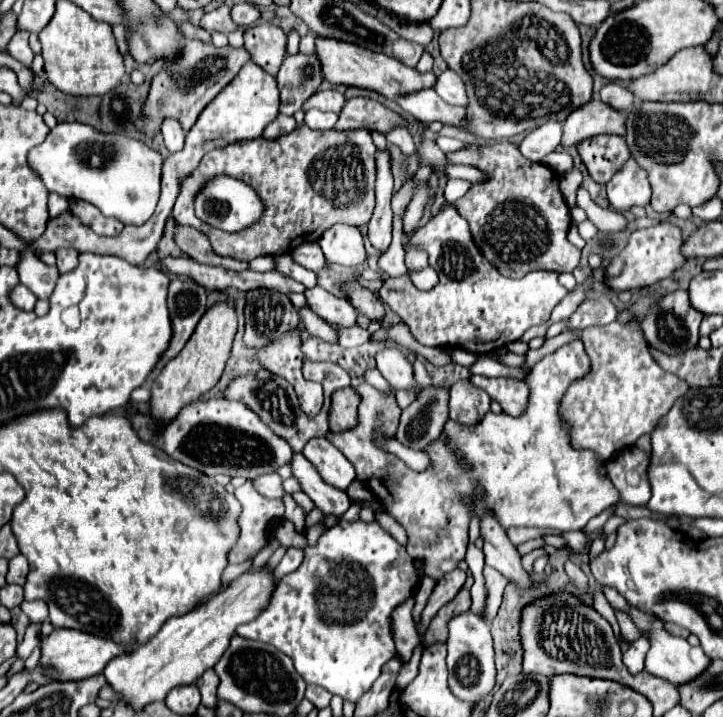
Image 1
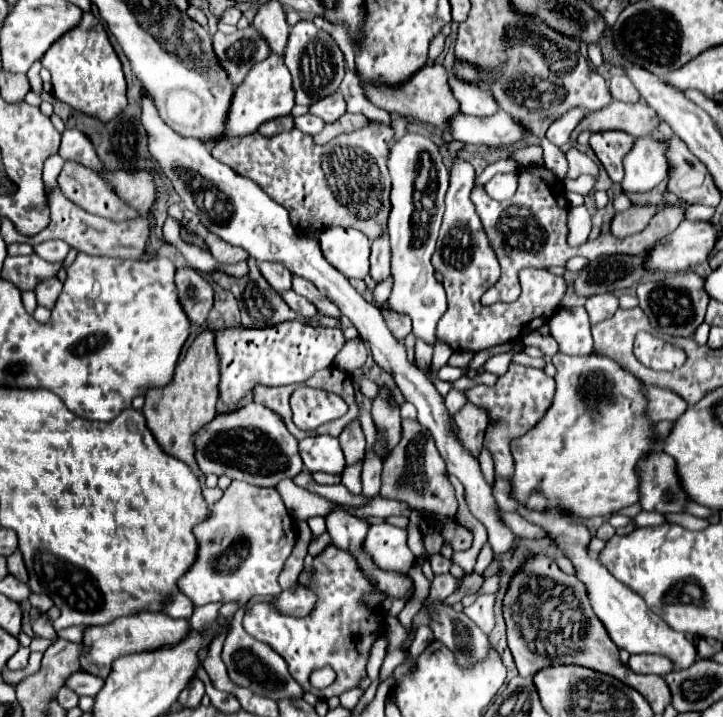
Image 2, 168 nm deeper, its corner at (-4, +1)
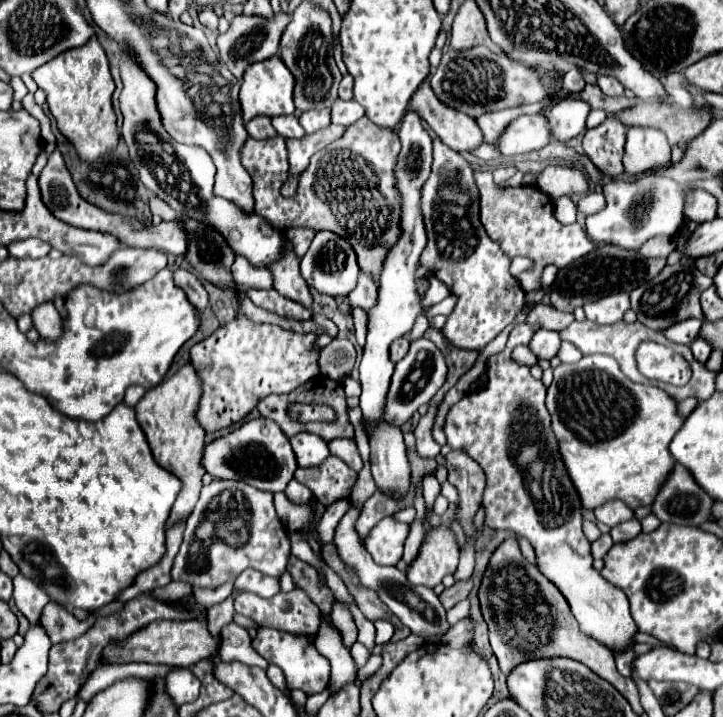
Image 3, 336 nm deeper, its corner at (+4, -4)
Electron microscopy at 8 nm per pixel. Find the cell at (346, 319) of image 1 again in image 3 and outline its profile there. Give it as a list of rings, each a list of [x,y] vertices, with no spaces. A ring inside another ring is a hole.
[[[290,246],[286,256],[270,266],[270,270],[274,274],[274,288],[282,296],[286,296],[286,298],[290,298],[294,302],[300,302],[306,308],[312,308],[314,298],[310,294],[308,282],[304,282],[304,278],[300,278],[298,264],[300,264],[300,260],[296,258],[296,254],[294,254],[294,250]]]

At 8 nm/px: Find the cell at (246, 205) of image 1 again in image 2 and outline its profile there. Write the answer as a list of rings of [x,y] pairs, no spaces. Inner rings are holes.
[[[142,97],[142,115],[140,121],[148,133],[148,151],[160,165],[162,173],[170,179],[174,191],[180,195],[184,207],[198,215],[202,219],[202,225],[224,239],[230,245],[242,247],[252,255],[256,261],[272,261],[282,263],[286,269],[290,269],[294,275],[300,275],[308,281],[312,281],[318,291],[328,297],[340,311],[346,315],[352,325],[358,329],[360,337],[368,343],[374,361],[378,367],[382,367],[386,373],[390,373],[404,393],[406,401],[414,403],[418,409],[418,421],[424,425],[432,437],[436,439],[436,445],[440,449],[440,455],[444,457],[448,465],[448,473],[456,475],[464,485],[464,497],[478,521],[482,521],[488,529],[488,541],[494,549],[494,553],[508,551],[514,545],[514,533],[500,521],[498,517],[498,505],[492,497],[492,487],[484,481],[484,475],[480,471],[478,461],[472,461],[460,445],[456,445],[456,431],[452,427],[452,421],[448,417],[448,409],[444,405],[444,399],[436,391],[436,387],[428,381],[428,377],[406,357],[406,347],[392,337],[388,331],[384,317],[380,309],[366,301],[356,289],[350,285],[350,281],[332,269],[328,261],[324,261],[320,253],[318,241],[312,237],[302,235],[296,231],[290,223],[288,211],[278,205],[274,199],[270,199],[260,187],[256,187],[254,181],[240,177],[236,171],[232,171],[228,165],[220,163],[212,157],[210,147],[200,139],[186,139],[180,137],[176,131],[172,131],[164,121],[160,121],[160,115],[156,113],[156,107],[148,97]],[[202,189],[202,191],[200,191]]]

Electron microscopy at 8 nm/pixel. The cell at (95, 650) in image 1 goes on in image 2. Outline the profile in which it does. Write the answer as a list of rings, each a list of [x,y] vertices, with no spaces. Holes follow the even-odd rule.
[[[140,613],[132,617],[120,617],[108,625],[88,627],[84,633],[84,645],[90,649],[90,659],[100,667],[102,677],[106,677],[112,669],[112,663],[120,657],[142,653],[142,651],[158,651],[162,647],[172,647],[184,641],[190,633],[190,623],[186,619],[172,619],[164,613]]]

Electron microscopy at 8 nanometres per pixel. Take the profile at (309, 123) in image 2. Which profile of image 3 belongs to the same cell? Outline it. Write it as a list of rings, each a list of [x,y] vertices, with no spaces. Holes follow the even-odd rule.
[[[276,116],[272,120],[272,126],[276,128],[276,132],[284,138],[304,138],[304,128],[300,126],[296,116]]]

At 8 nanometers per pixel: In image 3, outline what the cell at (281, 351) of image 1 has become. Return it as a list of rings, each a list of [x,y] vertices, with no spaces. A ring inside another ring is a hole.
[[[240,316],[194,344],[190,348],[190,362],[204,382],[204,394],[196,414],[200,426],[208,434],[228,428],[256,408],[260,398],[274,392],[290,392],[294,390],[292,382],[302,386],[318,376],[320,348],[316,340],[318,334],[314,332],[290,332],[274,324],[252,324]]]

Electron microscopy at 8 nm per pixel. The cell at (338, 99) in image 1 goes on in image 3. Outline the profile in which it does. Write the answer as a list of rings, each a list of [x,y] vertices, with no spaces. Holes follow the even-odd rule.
[[[324,108],[324,110],[308,110],[300,116],[300,124],[304,126],[306,134],[314,134],[326,126],[330,126],[332,118],[330,118],[330,110]]]

